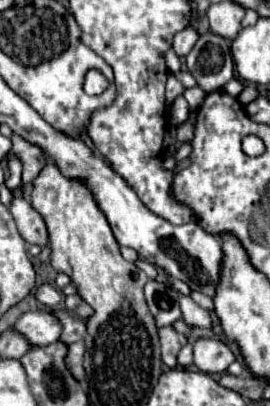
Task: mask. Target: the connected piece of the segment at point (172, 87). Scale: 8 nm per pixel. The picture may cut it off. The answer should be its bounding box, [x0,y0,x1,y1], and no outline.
[166,74,184,104]

